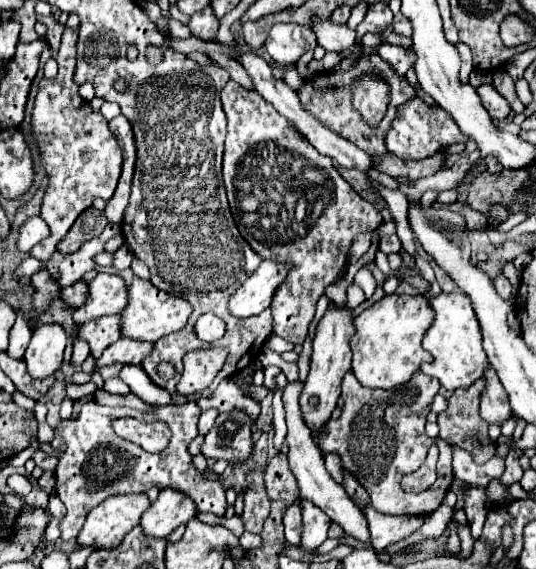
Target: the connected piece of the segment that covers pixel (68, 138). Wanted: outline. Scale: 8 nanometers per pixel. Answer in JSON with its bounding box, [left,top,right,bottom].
[32,28,122,260]

